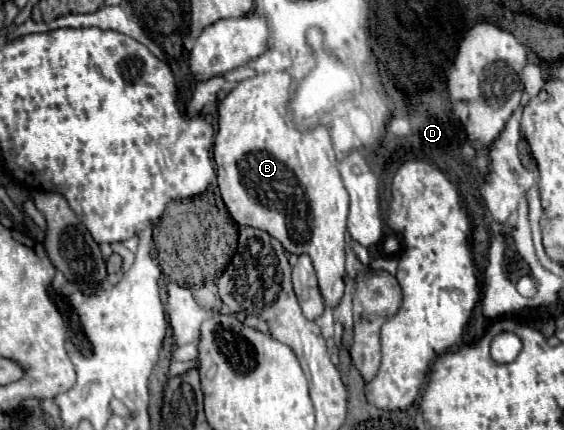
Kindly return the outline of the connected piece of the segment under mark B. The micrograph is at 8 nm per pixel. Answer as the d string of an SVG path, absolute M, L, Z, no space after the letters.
M280 71L280 73L260 73L256 77L250 77L250 79L244 79L240 81L218 105L218 133L216 133L216 139L214 139L214 161L216 161L216 167L218 167L218 185L220 185L220 193L222 193L222 199L232 215L232 219L238 223L238 225L250 225L250 227L258 227L258 229L264 229L268 231L272 237L276 237L282 247L288 251L288 253L294 253L294 255L310 255L312 259L312 265L316 269L316 275L318 275L318 285L320 285L320 293L322 293L322 299L324 299L324 305L326 307L336 307L344 295L344 235L346 235L346 189L342 185L342 179L340 179L340 173L338 173L338 161L336 161L336 155L334 155L334 149L332 149L332 139L330 139L330 133L326 127L316 127L314 131L298 131L290 121L288 121L288 99L290 99L290 83L292 83L292 77L286 73L286 71Z

